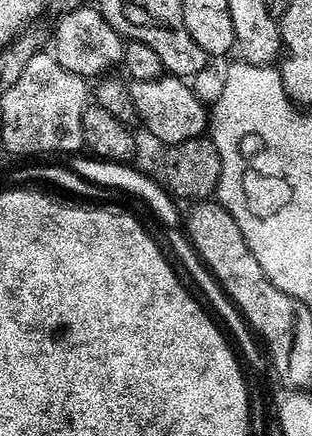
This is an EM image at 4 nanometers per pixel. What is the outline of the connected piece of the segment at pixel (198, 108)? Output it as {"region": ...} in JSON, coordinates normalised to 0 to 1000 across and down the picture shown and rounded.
{"region":[[[519,174],[497,183],[413,188],[420,229],[433,239],[433,257],[446,257],[452,268],[452,289],[478,296],[484,314],[529,326],[532,337],[647,314],[673,287],[673,255],[644,236],[641,220],[606,195],[609,190],[596,181],[564,174]]]}

